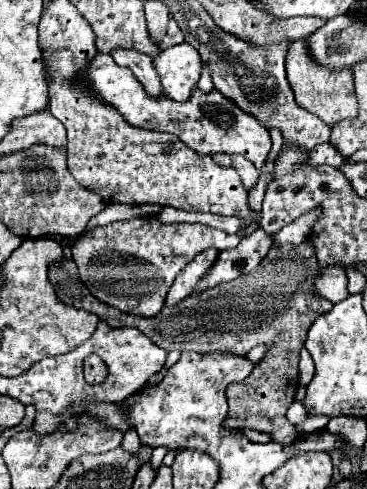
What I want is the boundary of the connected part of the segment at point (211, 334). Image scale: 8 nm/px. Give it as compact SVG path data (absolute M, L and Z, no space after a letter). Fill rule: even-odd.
M310 240L302 244L282 244L276 250L270 250L268 256L252 270L236 278L234 282L226 282L204 292L196 292L188 296L180 306L164 308L156 318L136 318L132 314L122 314L120 310L98 302L88 288L82 284L78 276L78 268L74 260L62 258L48 268L48 278L54 286L56 296L74 308L88 310L98 318L106 320L112 326L138 326L154 344L164 350L194 350L194 352L212 352L212 350L232 350L238 354L250 352L258 344L274 342L276 346L256 364L250 378L242 384L230 384L226 388L228 398L228 416L224 418L224 428L242 430L252 428L264 434L270 434L274 442L290 444L296 440L296 426L288 422L286 410L294 402L298 382L298 358L300 348L304 346L306 332L312 322L330 310L326 308L326 300L314 294L314 284L318 274L324 270L316 260L316 248Z

